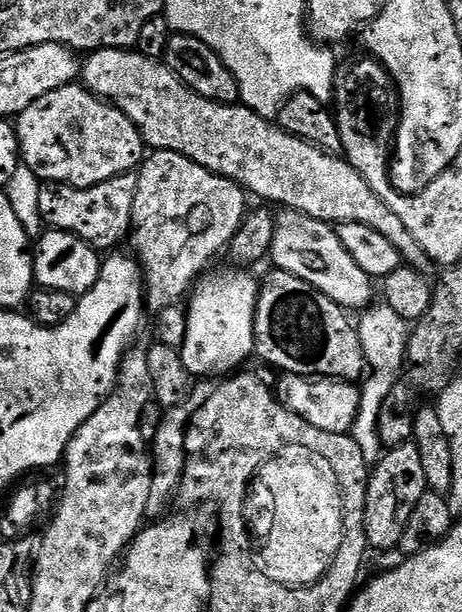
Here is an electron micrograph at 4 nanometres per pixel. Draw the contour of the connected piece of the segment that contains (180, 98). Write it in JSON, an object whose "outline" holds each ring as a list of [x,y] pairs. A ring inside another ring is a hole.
{"outline":[[[92,50],[86,55],[81,66],[81,82],[92,94],[110,102],[139,130],[144,143],[152,151],[168,150],[177,152],[222,178],[228,178],[242,186],[248,195],[256,194],[259,200],[266,200],[279,208],[300,210],[305,216],[313,216],[328,224],[356,222],[381,232],[393,248],[397,248],[400,259],[414,270],[424,272],[432,269],[433,263],[417,240],[409,236],[409,228],[393,213],[393,208],[361,180],[361,172],[347,163],[347,159],[338,154],[326,154],[311,142],[301,140],[292,134],[286,134],[274,121],[257,116],[249,107],[242,104],[214,102],[193,93],[179,77],[167,67],[166,61],[147,58],[144,54],[130,50]]]}

